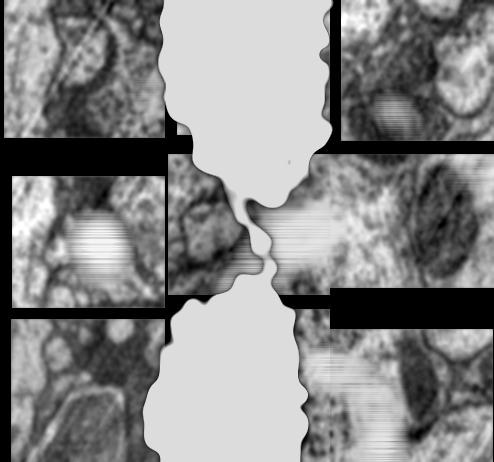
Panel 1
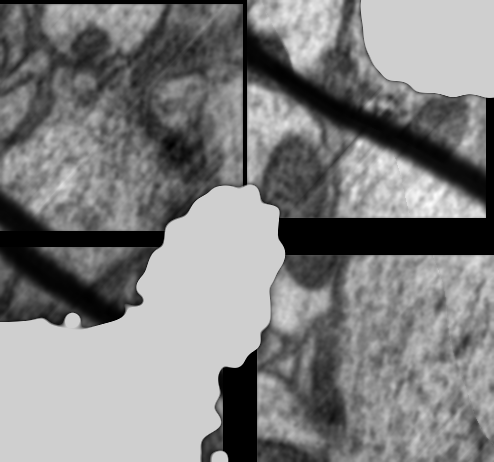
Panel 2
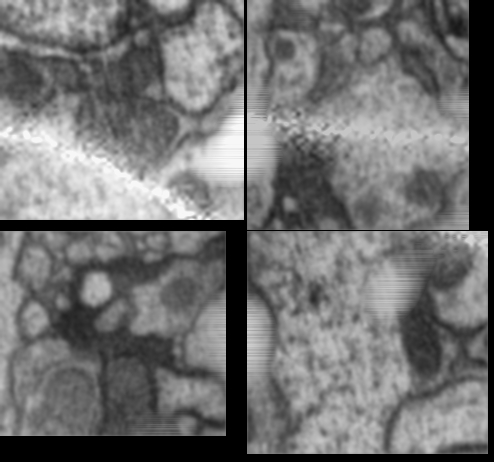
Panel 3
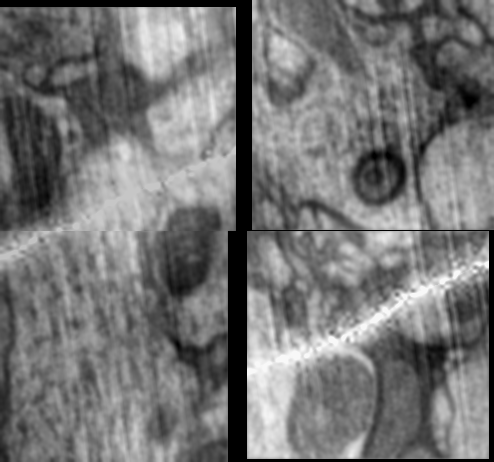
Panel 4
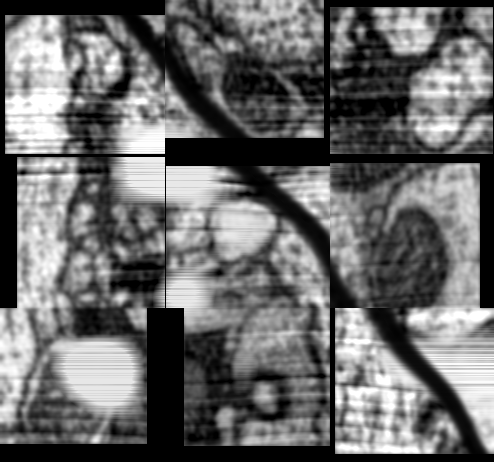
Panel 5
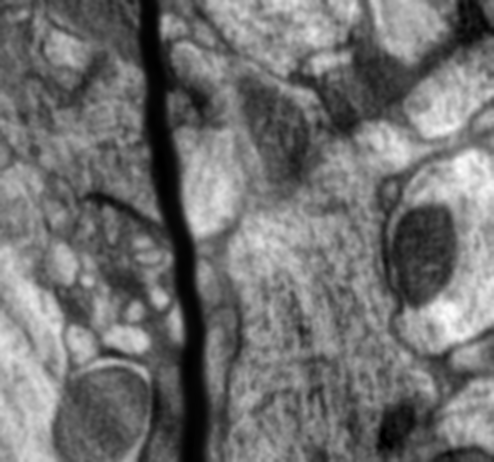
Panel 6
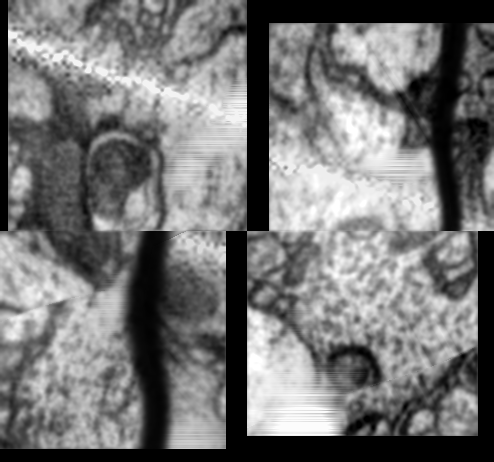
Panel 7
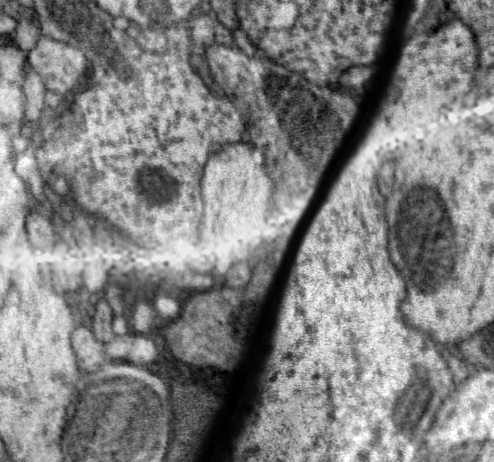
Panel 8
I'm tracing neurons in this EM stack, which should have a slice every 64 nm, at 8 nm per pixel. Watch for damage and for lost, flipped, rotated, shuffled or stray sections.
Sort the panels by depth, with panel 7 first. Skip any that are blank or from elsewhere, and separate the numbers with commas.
7, 4, 6, 8, 2, 5, 1, 3

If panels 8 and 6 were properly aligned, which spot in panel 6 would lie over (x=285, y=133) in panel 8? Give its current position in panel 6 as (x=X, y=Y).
(x=246, y=127)

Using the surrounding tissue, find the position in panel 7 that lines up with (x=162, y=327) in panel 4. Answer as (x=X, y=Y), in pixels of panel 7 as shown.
(x=65, y=323)

